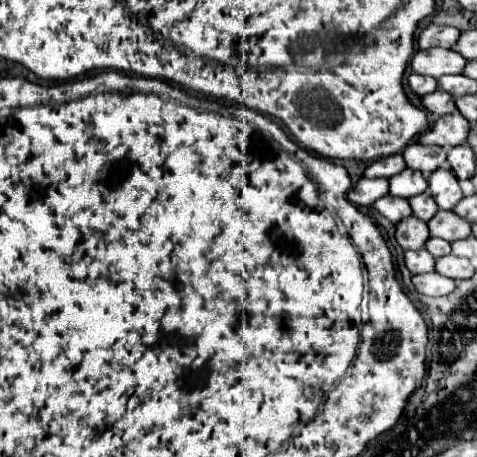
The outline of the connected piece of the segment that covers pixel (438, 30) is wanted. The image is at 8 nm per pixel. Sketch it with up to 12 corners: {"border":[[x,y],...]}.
{"border":[[430,24],[422,30],[422,50],[452,48],[460,38],[454,26]]}

